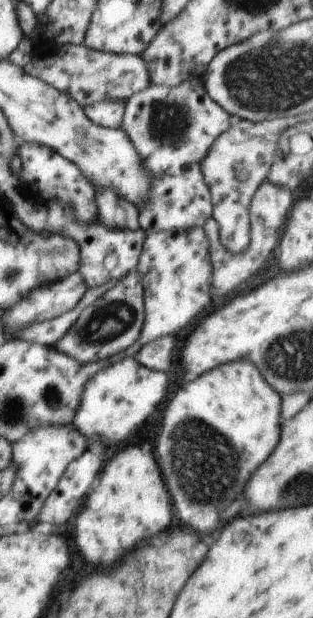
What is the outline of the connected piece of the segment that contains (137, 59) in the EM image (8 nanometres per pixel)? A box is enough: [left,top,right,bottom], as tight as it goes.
[23,42,151,105]

